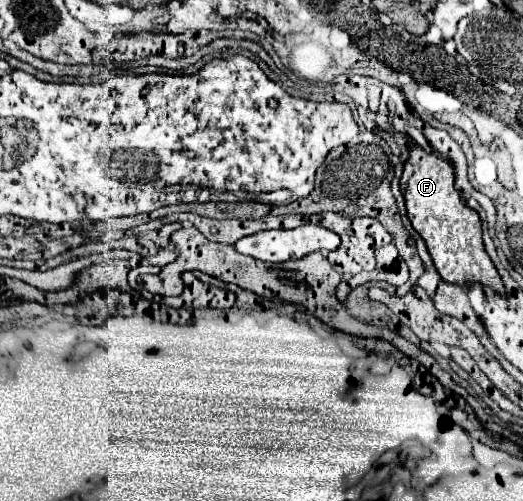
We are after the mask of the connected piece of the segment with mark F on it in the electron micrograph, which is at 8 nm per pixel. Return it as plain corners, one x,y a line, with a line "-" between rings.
411,143
411,159
405,163
403,177
401,177
401,189
407,201
407,215
413,225
413,229
423,237
427,251
433,259
433,265
437,267
439,275
453,283
453,285
469,285
469,283
481,283
491,287
497,295
505,297
505,285
489,259
483,239
481,239
481,219
477,211
469,209
461,195
457,193
453,181
453,167
447,159
439,157
437,153
427,153
419,145

